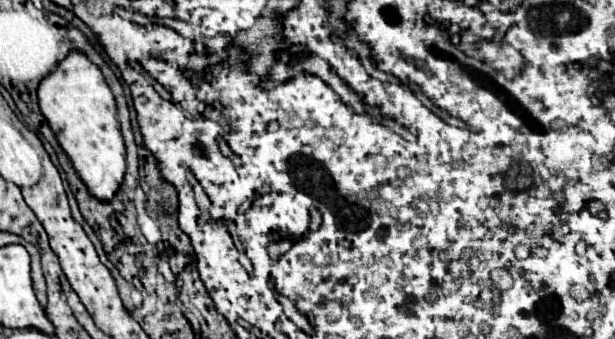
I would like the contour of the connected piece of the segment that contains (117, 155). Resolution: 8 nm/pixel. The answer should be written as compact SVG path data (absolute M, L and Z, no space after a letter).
M71 51L39 85L39 107L55 133L61 149L67 153L87 191L97 199L113 199L125 175L125 145L115 117L115 97L97 65L83 53Z

